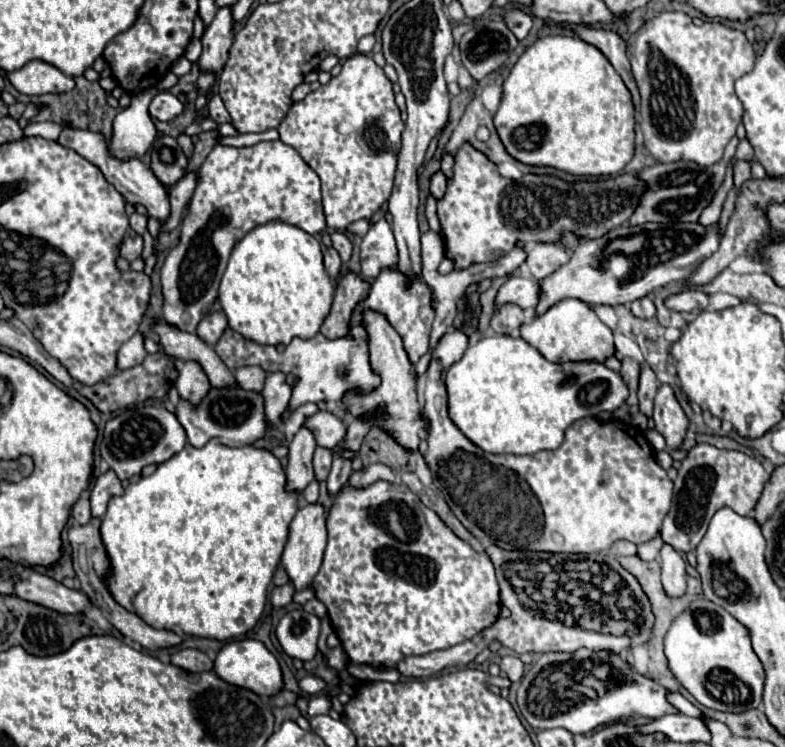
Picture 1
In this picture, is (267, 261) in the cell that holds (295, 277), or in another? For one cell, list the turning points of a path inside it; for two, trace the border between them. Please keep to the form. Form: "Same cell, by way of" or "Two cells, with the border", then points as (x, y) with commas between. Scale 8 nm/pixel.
Same cell, by way of (285, 259)

